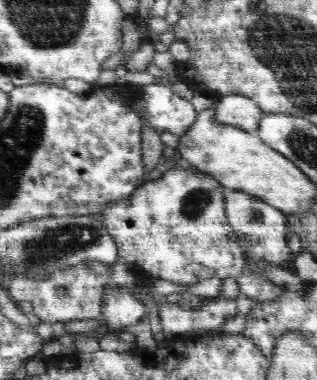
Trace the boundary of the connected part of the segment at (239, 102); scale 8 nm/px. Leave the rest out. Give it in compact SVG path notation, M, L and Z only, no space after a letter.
M239 94L215 102L215 121L255 132L264 112L250 99Z

